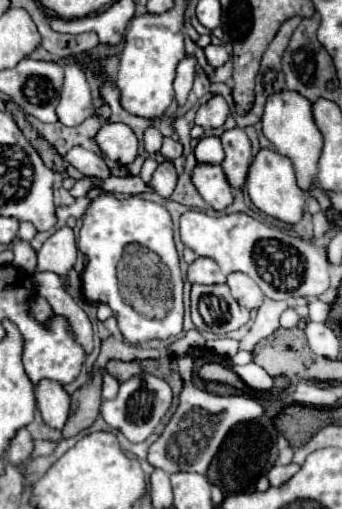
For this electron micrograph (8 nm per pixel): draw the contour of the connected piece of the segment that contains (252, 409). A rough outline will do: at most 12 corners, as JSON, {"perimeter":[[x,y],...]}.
{"perimeter":[[185,383],[147,461],[205,473],[227,431],[259,419],[245,395]]}

